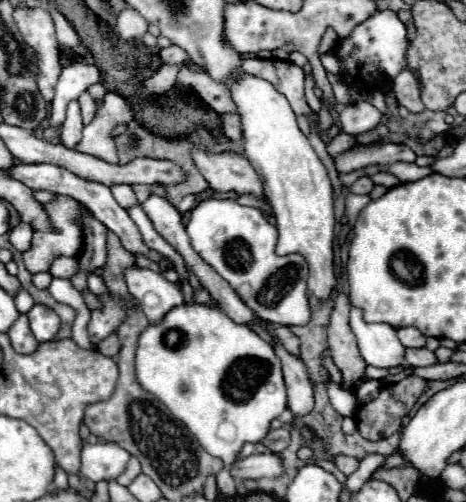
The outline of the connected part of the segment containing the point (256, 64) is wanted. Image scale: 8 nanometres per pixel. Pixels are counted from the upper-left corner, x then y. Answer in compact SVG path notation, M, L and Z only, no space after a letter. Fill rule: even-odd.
M246 58L242 62L242 70L248 74L266 78L276 90L280 90L288 98L288 102L296 114L310 116L312 110L304 98L304 72L302 72L302 68L298 68L296 64L292 64L288 60Z

